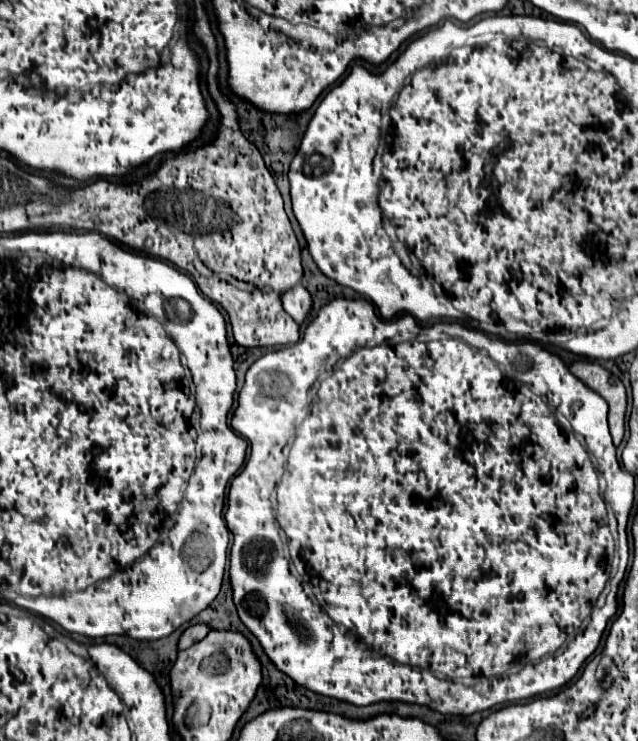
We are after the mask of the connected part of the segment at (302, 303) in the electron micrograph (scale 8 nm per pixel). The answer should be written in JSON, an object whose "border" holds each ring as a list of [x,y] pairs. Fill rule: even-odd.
{"border":[[[295,285],[293,289],[285,291],[285,293],[281,295],[281,301],[283,301],[283,309],[285,309],[297,323],[303,323],[305,319],[311,317],[313,299],[311,299],[311,293],[309,293],[303,285]]]}

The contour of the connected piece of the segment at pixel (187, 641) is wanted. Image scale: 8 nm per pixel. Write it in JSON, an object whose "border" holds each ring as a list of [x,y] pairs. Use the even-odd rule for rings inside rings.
{"border":[[[197,623],[197,625],[189,625],[185,631],[183,631],[183,635],[181,635],[181,639],[179,639],[179,649],[187,649],[187,647],[191,647],[191,645],[195,645],[197,641],[201,641],[207,633],[211,631],[211,627],[209,627],[209,623]]]}

